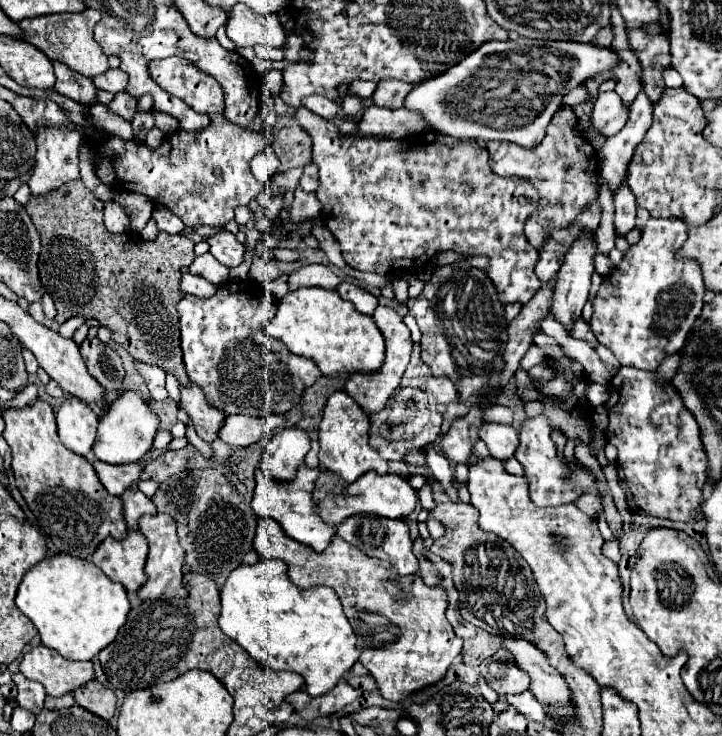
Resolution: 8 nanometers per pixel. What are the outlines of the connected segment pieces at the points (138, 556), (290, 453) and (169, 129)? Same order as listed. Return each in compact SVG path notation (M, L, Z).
M128 531L128 537L122 541L116 541L114 537L104 539L92 555L92 563L104 569L112 581L122 583L126 591L138 591L146 581L146 555L146 537L138 531Z
M288 427L272 437L268 449L264 451L260 467L274 481L290 481L294 479L296 469L304 463L308 451L308 431L300 427Z
M154 110L154 119L155 127L159 128L165 136L179 129L177 120L171 115Z

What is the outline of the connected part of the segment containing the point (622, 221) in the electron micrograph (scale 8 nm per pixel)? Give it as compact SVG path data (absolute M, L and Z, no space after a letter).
M628 177L620 183L620 191L614 193L614 207L616 207L616 217L614 217L614 227L616 235L624 237L636 227L636 197L628 189Z

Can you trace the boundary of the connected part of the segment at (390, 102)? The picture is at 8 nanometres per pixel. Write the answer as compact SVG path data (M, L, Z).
M386 79L380 81L376 91L374 91L374 105L386 107L386 109L398 109L404 103L404 97L412 89L410 83L406 81L396 81L396 79Z

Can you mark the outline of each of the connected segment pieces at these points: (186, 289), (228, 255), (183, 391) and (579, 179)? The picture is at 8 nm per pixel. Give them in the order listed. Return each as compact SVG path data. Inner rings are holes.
M184 273L180 279L180 291L186 295L196 295L196 297L210 297L212 293L218 291L218 285L208 283L202 277L196 277L192 273Z
M228 231L212 235L206 239L210 243L210 253L226 267L236 267L242 263L244 245L236 241L236 237Z
M188 381L188 385L180 385L180 407L186 409L186 413L190 415L198 437L212 443L226 415L208 405L202 389L194 381Z
M564 107L550 121L546 137L540 145L536 145L536 149L524 149L522 145L504 143L504 141L488 143L490 167L496 175L526 177L534 183L534 187L540 193L540 203L542 205L538 207L538 211L534 215L530 215L530 219L526 221L526 227L524 227L524 233L526 233L528 241L536 249L556 229L568 229L568 225L572 225L572 221L576 221L576 217L598 195L596 151L592 149L592 145L586 139L576 137L574 125L576 125L576 115L572 113L570 107Z

